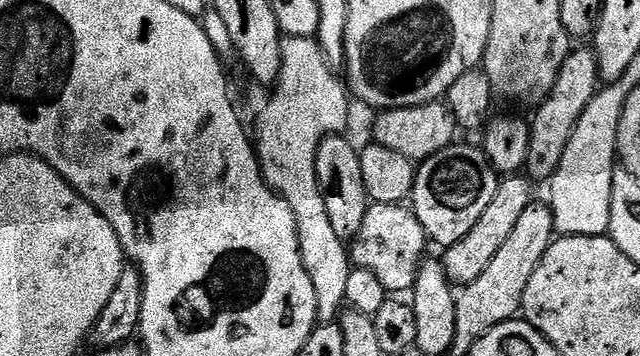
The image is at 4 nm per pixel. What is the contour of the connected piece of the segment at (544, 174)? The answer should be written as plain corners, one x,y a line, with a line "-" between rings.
574,47
567,62
563,62
563,70
559,70
559,78
551,94
536,105
537,113
531,117
530,148
524,167
534,181
552,180
555,170
559,170
559,162
563,162
563,150
567,150
567,142
571,142
571,134
583,110
587,110
587,102
591,102
591,98
598,90
599,69
596,51
589,49
588,52
585,48

